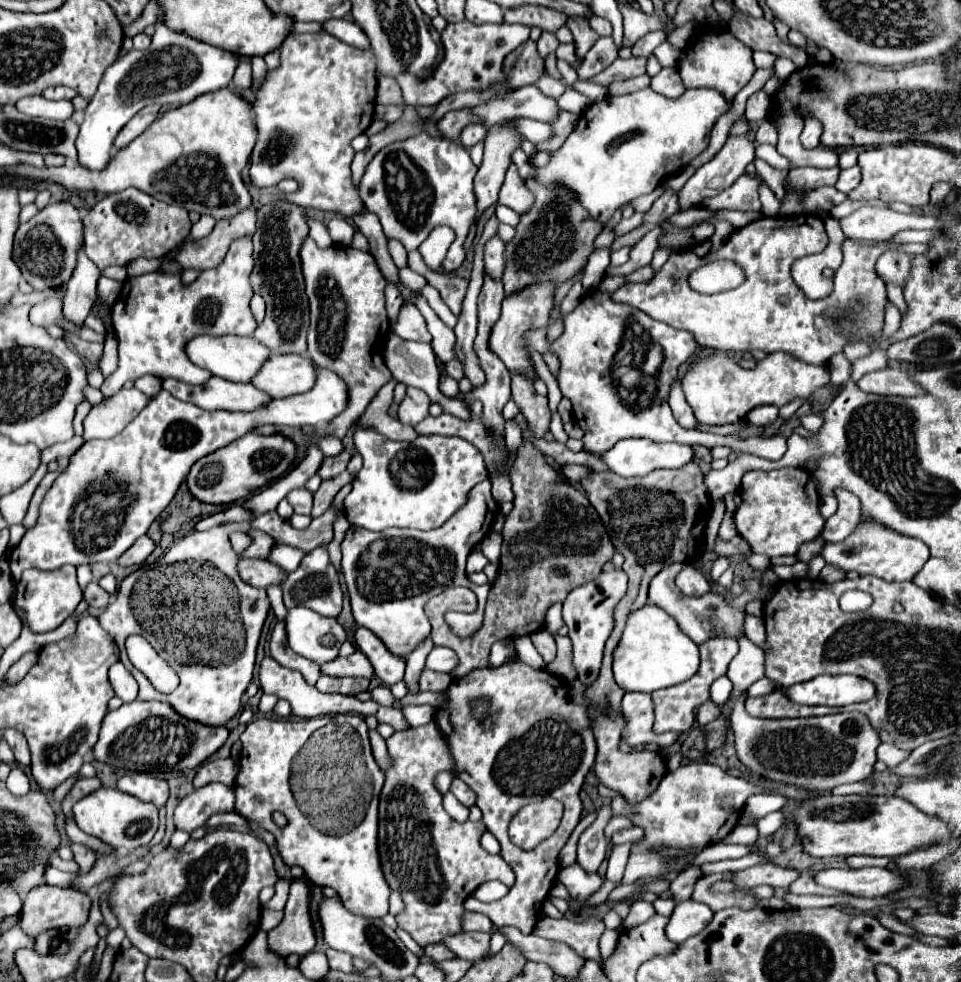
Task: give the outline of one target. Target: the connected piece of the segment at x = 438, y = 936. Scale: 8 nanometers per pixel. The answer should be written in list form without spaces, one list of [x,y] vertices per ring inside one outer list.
[[[432,721],[418,728],[411,727],[408,731],[395,731],[392,737],[386,739],[386,745],[394,759],[394,767],[386,771],[386,783],[380,795],[380,833],[378,833],[380,861],[388,885],[400,891],[406,903],[406,909],[400,915],[396,915],[398,927],[406,929],[420,947],[426,947],[430,943],[440,943],[448,935],[462,933],[462,911],[464,911],[462,901],[466,899],[466,895],[472,895],[478,885],[490,879],[498,879],[506,887],[512,887],[514,873],[502,857],[490,855],[488,851],[482,849],[480,837],[486,831],[482,821],[468,820],[456,823],[444,811],[442,795],[434,787],[434,775],[438,771],[450,771],[454,765],[454,757],[450,755],[450,747],[442,737],[442,731],[436,722]]]

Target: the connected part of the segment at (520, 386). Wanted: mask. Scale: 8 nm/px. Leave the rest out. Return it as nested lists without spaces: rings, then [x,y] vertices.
[[[512,375],[512,399],[520,407],[534,437],[546,437],[546,433],[550,431],[548,399],[544,395],[538,395],[532,383],[520,375]]]

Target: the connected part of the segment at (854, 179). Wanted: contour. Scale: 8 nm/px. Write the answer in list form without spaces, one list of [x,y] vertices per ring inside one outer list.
[[[854,165],[850,169],[840,171],[840,177],[836,181],[836,189],[844,191],[844,193],[850,193],[858,183],[860,183],[860,167]]]

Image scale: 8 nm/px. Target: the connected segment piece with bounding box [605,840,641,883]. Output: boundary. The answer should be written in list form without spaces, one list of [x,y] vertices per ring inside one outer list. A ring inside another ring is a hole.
[[[641,840],[615,845],[608,858],[608,866],[605,873],[605,878],[614,883],[619,883],[622,880],[624,871],[628,862],[630,849],[638,844]]]

